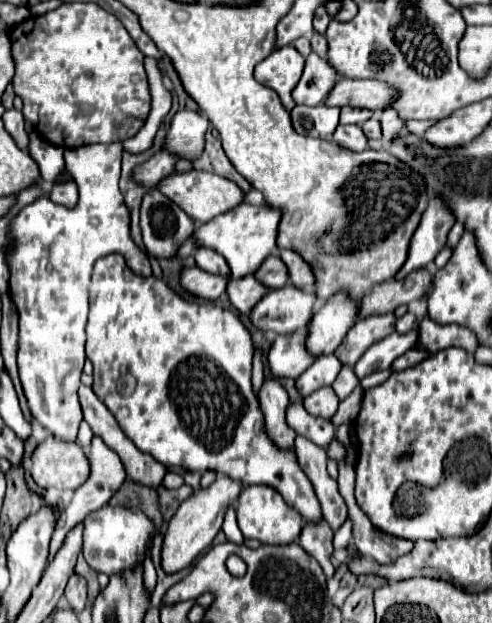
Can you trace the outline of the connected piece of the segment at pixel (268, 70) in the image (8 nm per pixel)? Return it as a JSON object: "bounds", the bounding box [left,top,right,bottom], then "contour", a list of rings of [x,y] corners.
{"bounds":[254,45,304,111],"contour":[[[286,45],[272,51],[262,63],[258,63],[254,69],[254,77],[262,85],[272,87],[278,93],[282,105],[288,111],[292,111],[296,103],[290,93],[298,83],[302,69],[304,69],[304,57],[292,45]]]}

